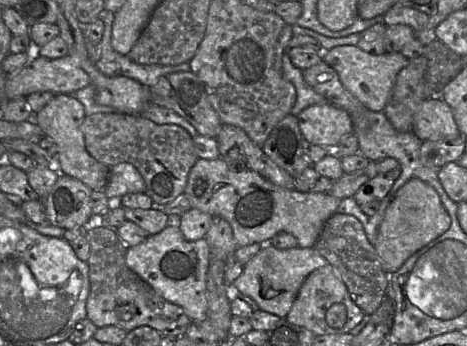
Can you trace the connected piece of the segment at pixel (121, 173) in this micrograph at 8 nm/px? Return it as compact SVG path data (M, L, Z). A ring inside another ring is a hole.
M119 163L111 167L104 193L111 201L119 201L129 193L146 193L146 185L132 164Z

